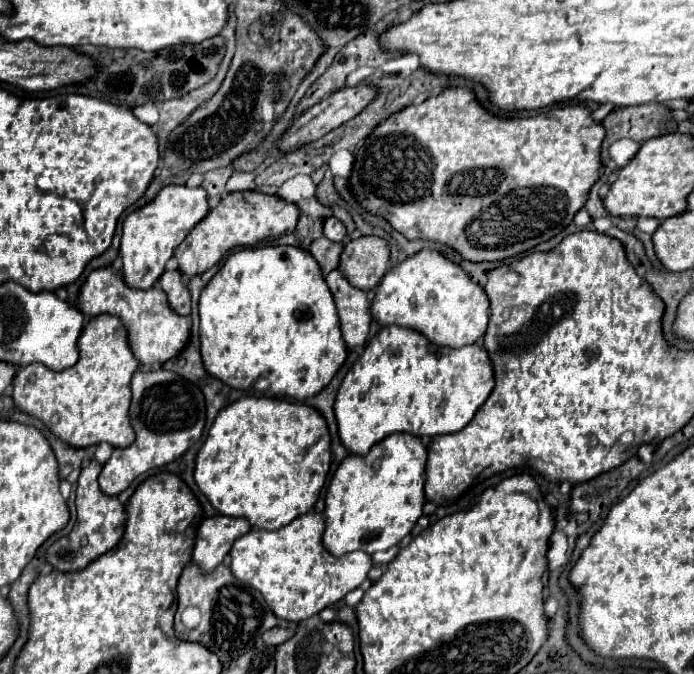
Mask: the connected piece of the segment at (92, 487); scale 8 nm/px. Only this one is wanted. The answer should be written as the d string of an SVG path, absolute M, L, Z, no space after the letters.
M90 461L80 471L78 487L76 487L76 511L78 511L76 525L72 527L72 531L66 537L60 537L52 545L52 549L48 549L44 553L46 563L52 565L54 571L70 573L70 571L84 569L96 557L100 557L102 553L110 551L120 541L120 537L124 533L124 521L126 521L124 505L116 497L108 497L108 495L104 495L100 491L100 487L98 487L98 473L100 473L100 469L102 467L96 461Z

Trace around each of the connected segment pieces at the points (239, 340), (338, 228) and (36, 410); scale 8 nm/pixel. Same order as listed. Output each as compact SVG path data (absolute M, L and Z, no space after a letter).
M278 245L278 247L256 247L256 249L234 251L224 261L220 271L210 279L210 283L202 289L198 309L200 309L200 355L202 355L204 369L208 375L220 379L222 383L226 383L232 389L256 391L256 393L266 393L266 395L288 395L292 399L308 399L308 397L314 397L318 391L322 391L330 383L330 379L334 377L334 373L340 369L340 365L346 359L346 345L340 335L340 323L338 323L332 293L328 291L328 285L324 283L318 263L304 249Z
M330 217L330 219L326 219L324 221L324 237L326 239L330 239L330 241L336 241L336 243L340 243L342 239L344 239L344 235L346 235L346 229L344 229L344 225L336 219L336 217Z
M112 315L90 319L78 339L78 353L78 363L60 373L34 363L32 367L20 367L12 383L14 405L44 421L44 425L70 447L82 449L104 441L112 447L132 445L134 431L128 423L128 403L132 395L130 379L138 361L126 343L122 321Z

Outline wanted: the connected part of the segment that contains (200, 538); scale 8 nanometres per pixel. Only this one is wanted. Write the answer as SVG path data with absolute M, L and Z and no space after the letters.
M222 515L204 519L196 529L190 561L206 573L214 571L214 567L218 567L228 555L232 543L248 531L250 527L242 519L228 519Z

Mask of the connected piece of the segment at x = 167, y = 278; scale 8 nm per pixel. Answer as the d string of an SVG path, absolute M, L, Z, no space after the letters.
M164 271L158 285L168 297L170 309L178 315L190 315L190 293L182 281L180 271Z

